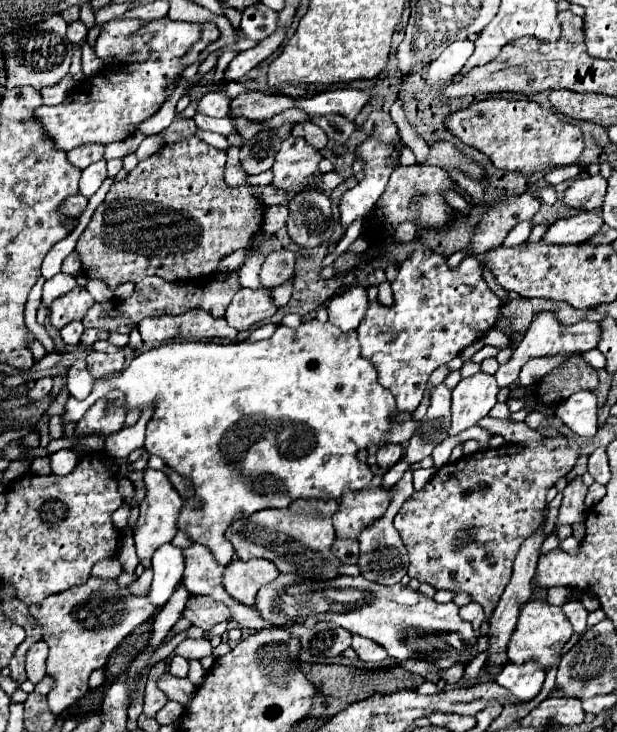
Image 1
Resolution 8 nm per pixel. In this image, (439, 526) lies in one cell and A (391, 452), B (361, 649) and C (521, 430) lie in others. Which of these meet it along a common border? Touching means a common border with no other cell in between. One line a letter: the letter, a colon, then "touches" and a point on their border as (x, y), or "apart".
A: apart
B: apart
C: touches (530, 443)

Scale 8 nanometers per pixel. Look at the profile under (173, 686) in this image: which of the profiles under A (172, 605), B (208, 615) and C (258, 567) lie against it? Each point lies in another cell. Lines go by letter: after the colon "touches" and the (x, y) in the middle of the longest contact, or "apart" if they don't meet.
A: apart
B: apart
C: apart

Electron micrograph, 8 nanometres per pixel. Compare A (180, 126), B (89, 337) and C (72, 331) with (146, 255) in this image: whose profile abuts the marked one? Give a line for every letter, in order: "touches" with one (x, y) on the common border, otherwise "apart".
A: touches (178, 141)
B: apart
C: apart

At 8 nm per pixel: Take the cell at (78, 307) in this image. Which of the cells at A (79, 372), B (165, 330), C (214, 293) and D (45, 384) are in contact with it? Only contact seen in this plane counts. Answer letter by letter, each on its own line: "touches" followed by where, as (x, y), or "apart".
A: apart
B: apart
C: touches (87, 311)
D: apart

